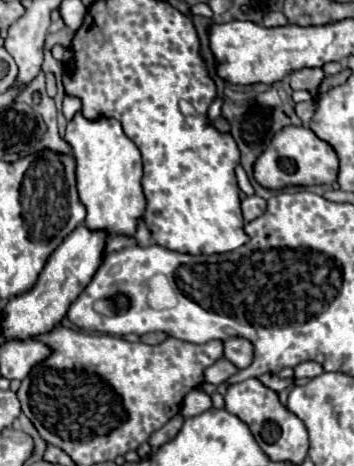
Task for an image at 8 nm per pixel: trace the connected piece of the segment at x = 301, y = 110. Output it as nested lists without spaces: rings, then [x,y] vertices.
[[[310,100],[310,102],[300,102],[300,104],[296,104],[296,114],[298,114],[298,118],[302,120],[304,126],[308,126],[310,118],[314,116],[314,112],[316,112],[316,104],[314,104],[312,100]]]

